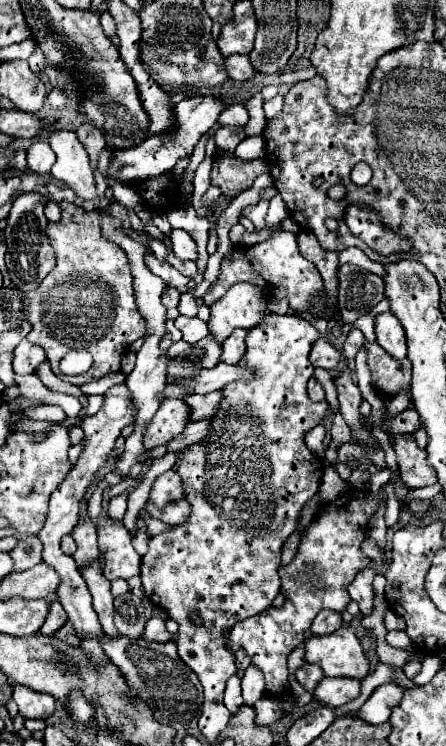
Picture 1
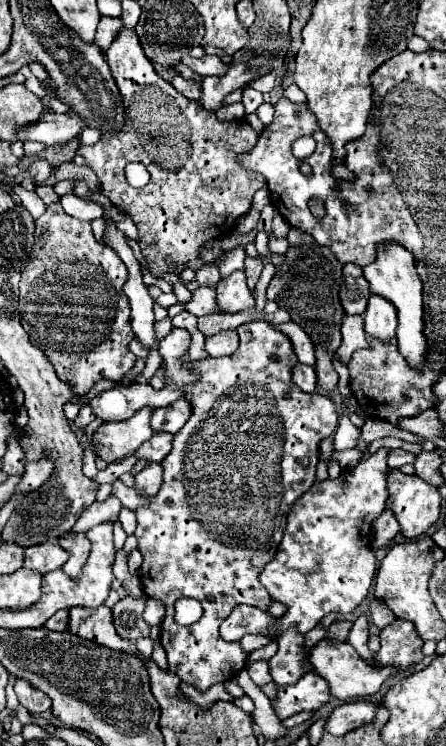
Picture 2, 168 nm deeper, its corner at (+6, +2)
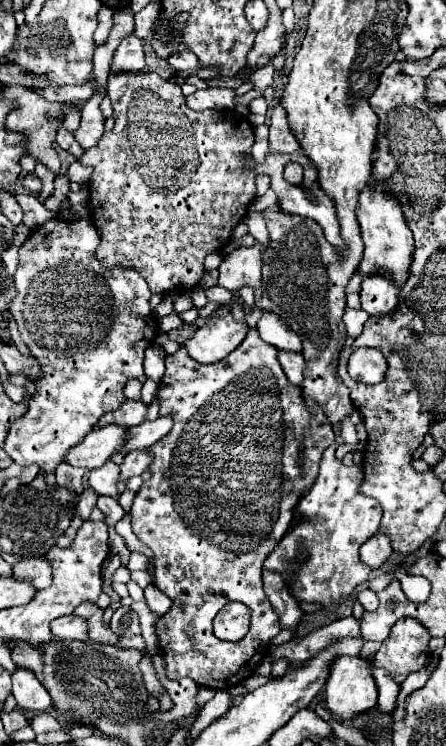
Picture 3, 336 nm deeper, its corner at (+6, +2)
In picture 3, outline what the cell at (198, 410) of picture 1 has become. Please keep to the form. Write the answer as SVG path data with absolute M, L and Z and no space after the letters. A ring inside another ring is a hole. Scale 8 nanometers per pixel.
M166 414L166 416L158 416L156 420L144 420L142 424L130 428L130 450L148 448L154 442L162 440L170 432L172 424L174 424L174 416Z

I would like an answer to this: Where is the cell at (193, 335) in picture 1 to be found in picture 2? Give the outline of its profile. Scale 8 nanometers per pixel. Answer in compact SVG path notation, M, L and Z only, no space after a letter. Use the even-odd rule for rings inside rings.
M248 322L248 324L242 324L238 326L238 334L240 334L240 348L232 354L232 356L224 356L224 358L206 358L206 360L198 360L198 362L192 362L192 360L186 360L186 352L188 352L188 346L190 346L190 334L188 330L182 330L182 328L174 328L162 342L160 342L160 354L164 358L164 364L166 364L166 380L174 380L174 384L190 384L190 380L194 380L194 376L190 376L190 372L198 372L200 378L198 378L198 384L194 384L194 388L190 388L190 392L186 392L186 400L190 402L190 408L192 408L192 414L188 418L188 422L180 428L180 432L174 434L172 438L172 450L170 454L162 460L162 468L164 468L164 482L162 482L162 488L156 496L148 498L146 504L142 504L142 508L136 510L136 520L138 520L138 526L136 526L136 540L138 540L138 550L140 554L144 556L144 562L138 570L138 576L142 580L142 586L144 586L144 592L150 596L150 598L158 598L166 604L166 616L162 620L162 632L160 632L160 644L164 646L166 654L168 654L168 666L170 666L170 672L174 672L180 680L184 682L190 682L194 684L198 690L208 690L210 686L218 684L218 682L226 682L234 676L232 670L236 670L236 674L246 666L246 660L248 660L248 652L242 650L242 646L238 642L224 642L218 634L218 626L224 622L224 618L232 612L232 608L236 604L246 604L256 606L256 608L262 608L264 612L268 612L270 604L272 604L272 598L270 594L266 592L266 588L262 588L258 576L262 572L262 566L266 566L272 558L274 558L274 552L282 540L282 534L284 534L284 526L286 526L286 516L292 508L292 504L314 484L316 480L316 464L318 464L318 446L324 438L328 438L336 426L338 426L338 412L336 412L336 406L330 398L322 398L318 392L302 392L294 382L292 382L292 366L298 362L296 356L294 356L294 350L292 350L292 344L290 340L278 332L272 324L268 322ZM182 596L190 596L190 598L196 598L202 608L204 608L204 614L198 622L190 624L190 626L180 626L174 622L174 602Z

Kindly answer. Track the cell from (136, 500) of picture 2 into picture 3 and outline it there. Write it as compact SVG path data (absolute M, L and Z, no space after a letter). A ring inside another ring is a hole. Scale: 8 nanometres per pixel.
M114 462L104 464L102 468L96 468L88 476L88 484L92 490L96 490L100 496L112 496L118 500L118 466Z

